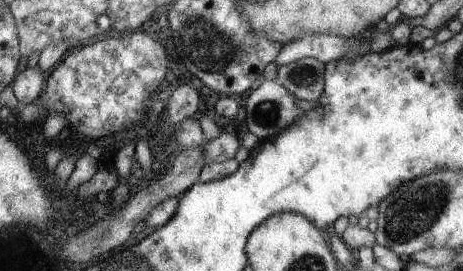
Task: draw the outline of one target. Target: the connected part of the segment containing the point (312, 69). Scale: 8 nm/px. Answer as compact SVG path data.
M301 58L279 67L275 82L297 99L317 101L325 88L325 65L315 58Z

